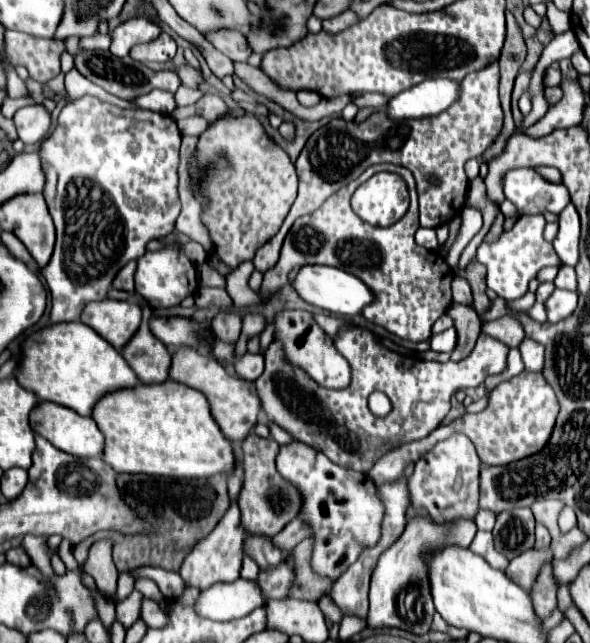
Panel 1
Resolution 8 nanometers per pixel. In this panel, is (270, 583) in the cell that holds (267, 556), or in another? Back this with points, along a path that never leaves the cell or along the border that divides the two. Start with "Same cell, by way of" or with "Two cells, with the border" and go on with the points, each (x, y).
Two cells, with the border (261, 571), (276, 569), (284, 561), (284, 558), (286, 556)

